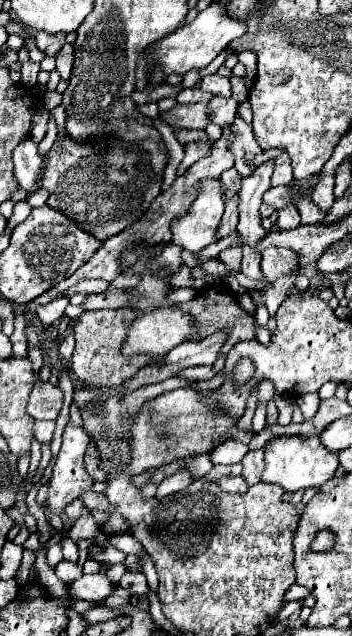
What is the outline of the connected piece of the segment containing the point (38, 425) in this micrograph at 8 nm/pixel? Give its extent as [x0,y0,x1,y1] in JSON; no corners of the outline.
[33,420,55,442]

